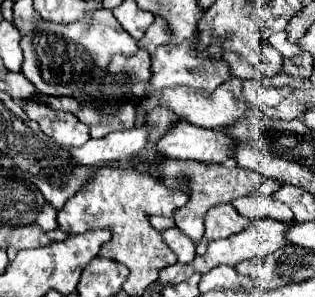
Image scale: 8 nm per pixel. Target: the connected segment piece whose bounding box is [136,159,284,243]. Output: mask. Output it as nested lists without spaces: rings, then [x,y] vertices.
[[[168,159],[162,161],[160,165],[136,165],[138,169],[148,169],[150,173],[156,173],[158,177],[164,177],[166,185],[174,185],[174,175],[176,173],[184,173],[190,181],[190,199],[188,203],[178,209],[174,213],[176,219],[176,227],[180,227],[180,231],[184,235],[188,235],[194,243],[200,241],[200,237],[204,235],[204,215],[210,207],[214,205],[222,205],[222,203],[230,203],[236,197],[244,195],[244,193],[262,193],[262,195],[272,195],[274,191],[278,191],[284,183],[278,179],[270,179],[264,177],[262,173],[254,171],[254,169],[242,169],[238,165],[234,167],[224,167],[224,165],[216,165],[216,163],[202,163],[202,161],[192,161],[192,159],[184,159],[184,161],[176,161],[176,159]]]

